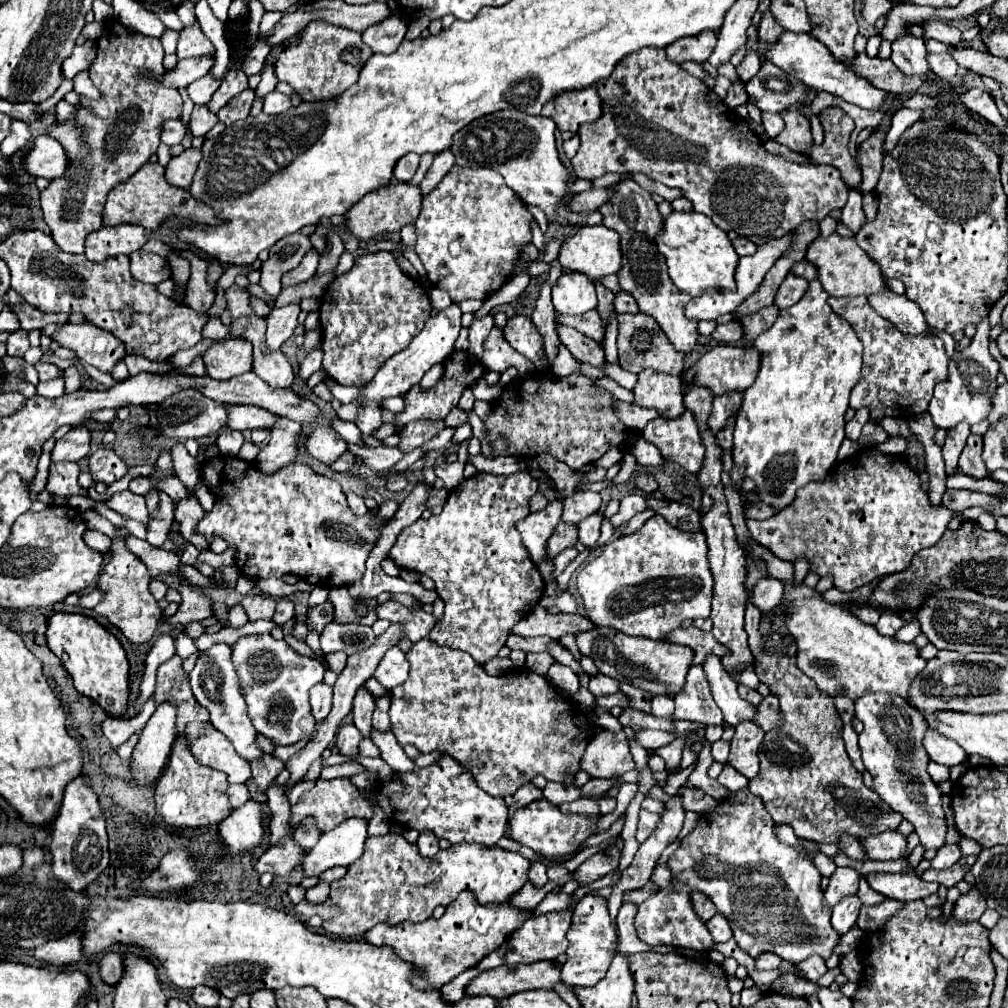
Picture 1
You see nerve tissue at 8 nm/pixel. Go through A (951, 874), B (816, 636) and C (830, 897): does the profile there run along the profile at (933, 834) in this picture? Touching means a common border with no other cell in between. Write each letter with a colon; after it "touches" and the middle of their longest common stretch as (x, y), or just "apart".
A: apart
B: touches (881, 691)
C: apart

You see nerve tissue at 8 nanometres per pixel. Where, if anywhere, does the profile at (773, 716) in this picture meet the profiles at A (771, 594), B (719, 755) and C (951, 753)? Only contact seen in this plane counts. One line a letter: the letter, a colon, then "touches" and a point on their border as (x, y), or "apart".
A: apart
B: apart
C: apart

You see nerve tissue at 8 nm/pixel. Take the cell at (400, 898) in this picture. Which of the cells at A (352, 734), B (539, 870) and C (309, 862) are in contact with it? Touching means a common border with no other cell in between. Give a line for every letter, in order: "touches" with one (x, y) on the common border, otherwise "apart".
A: apart
B: touches (527, 871)
C: touches (360, 853)

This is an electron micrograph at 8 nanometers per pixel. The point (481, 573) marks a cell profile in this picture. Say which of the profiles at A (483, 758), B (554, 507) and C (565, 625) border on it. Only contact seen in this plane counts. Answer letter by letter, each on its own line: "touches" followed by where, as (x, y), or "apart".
A: touches (455, 649)
B: touches (521, 540)
C: touches (521, 618)

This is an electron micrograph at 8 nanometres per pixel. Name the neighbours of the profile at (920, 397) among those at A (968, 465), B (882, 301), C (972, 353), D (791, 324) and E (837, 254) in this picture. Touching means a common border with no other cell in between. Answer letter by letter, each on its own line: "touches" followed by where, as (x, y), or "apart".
A: apart
B: touches (891, 321)
C: touches (937, 383)
D: touches (857, 337)
E: touches (849, 295)

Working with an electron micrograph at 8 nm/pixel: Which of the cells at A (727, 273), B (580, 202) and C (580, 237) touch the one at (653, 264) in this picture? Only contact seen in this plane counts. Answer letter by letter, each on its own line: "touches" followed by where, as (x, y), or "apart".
A: touches (666, 263)
B: touches (607, 198)
C: touches (619, 243)

